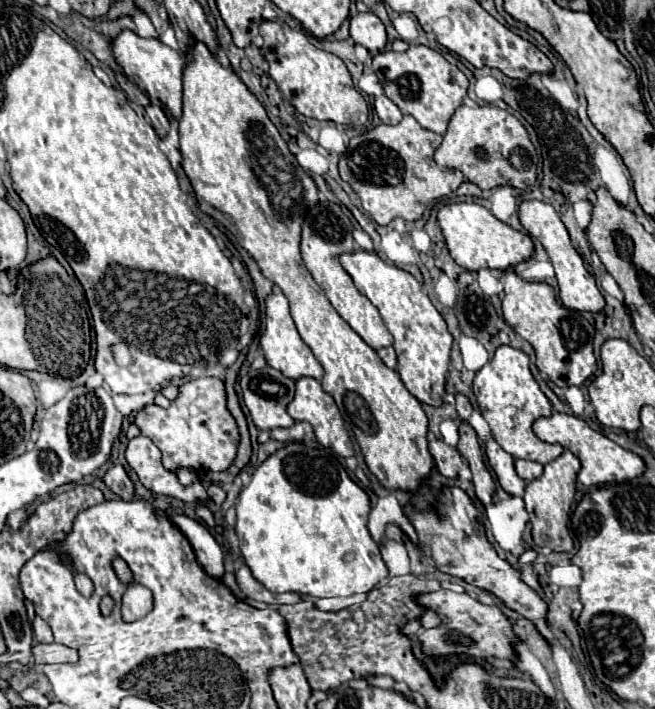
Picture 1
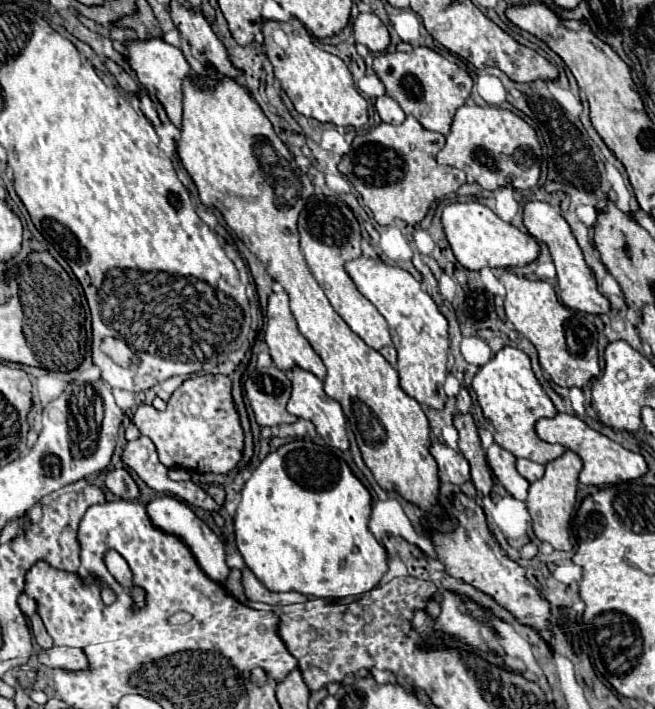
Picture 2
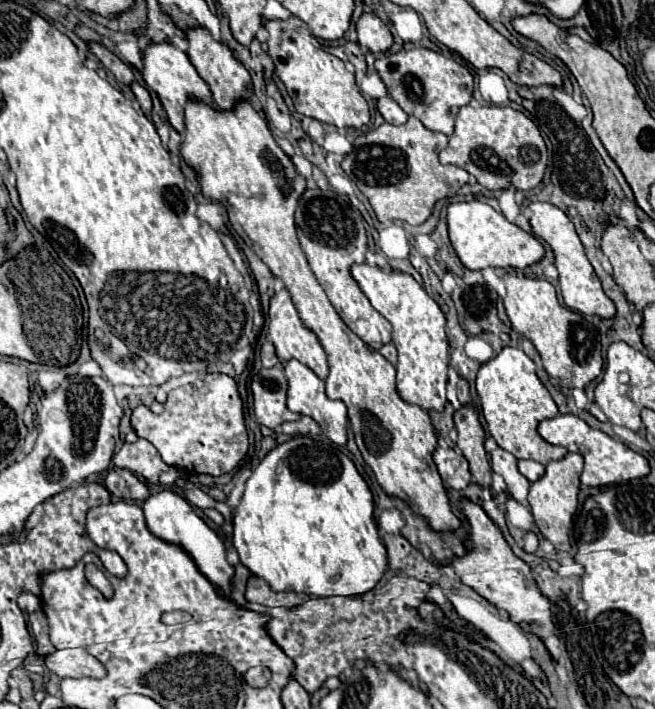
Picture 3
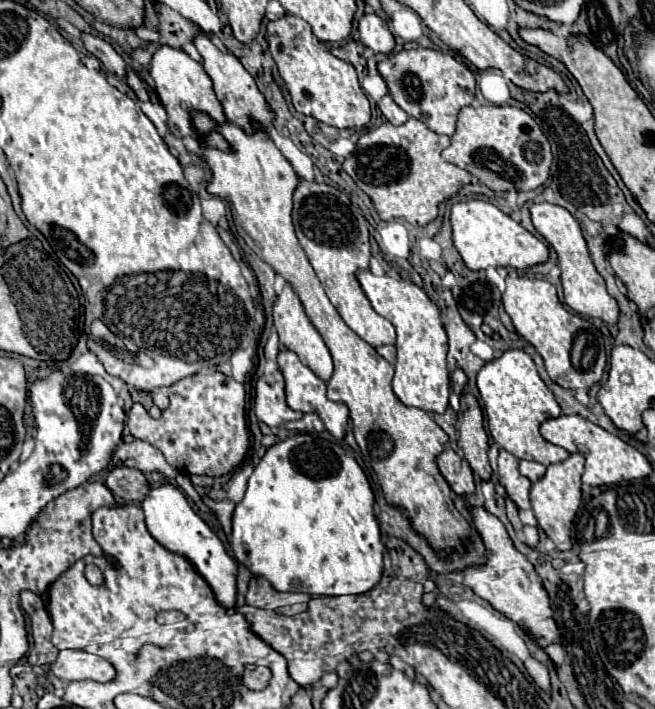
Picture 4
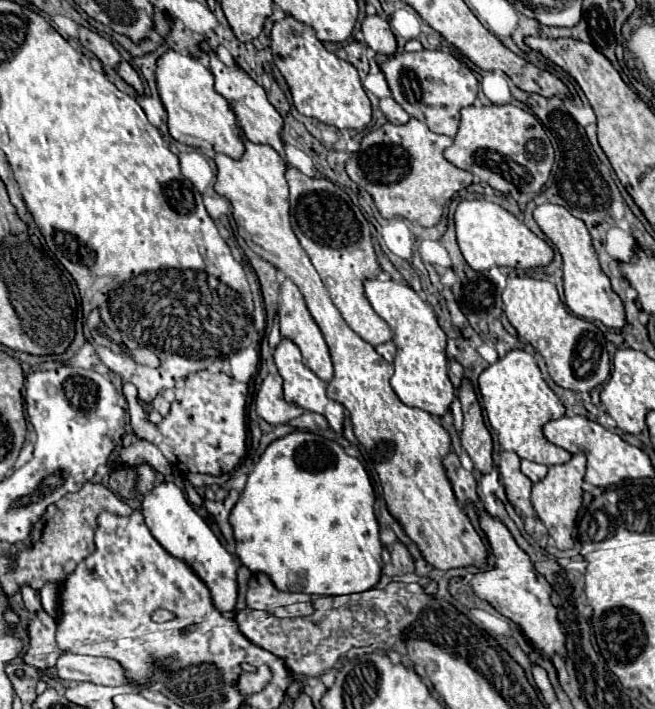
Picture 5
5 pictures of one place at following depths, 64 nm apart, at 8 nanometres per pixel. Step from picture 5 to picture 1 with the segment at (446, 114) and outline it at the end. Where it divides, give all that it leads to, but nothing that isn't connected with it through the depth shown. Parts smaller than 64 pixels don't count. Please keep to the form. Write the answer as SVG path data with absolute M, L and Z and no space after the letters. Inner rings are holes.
M422 44L410 46L406 52L378 52L372 58L372 70L378 76L384 94L402 110L402 114L414 116L422 128L432 130L436 134L446 132L454 110L462 104L462 98L468 90L466 76L444 56Z

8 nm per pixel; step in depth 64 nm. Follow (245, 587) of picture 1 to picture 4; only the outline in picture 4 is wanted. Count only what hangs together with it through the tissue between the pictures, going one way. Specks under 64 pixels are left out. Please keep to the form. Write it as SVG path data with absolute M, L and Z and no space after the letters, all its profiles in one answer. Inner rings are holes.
M252 576L250 584L248 584L248 594L246 594L246 604L250 606L258 606L258 608L268 608L268 610L276 610L276 608L290 608L290 610L280 610L284 614L298 614L302 610L306 610L310 596L308 594L280 594L278 590L274 590L270 586L270 582L262 576Z

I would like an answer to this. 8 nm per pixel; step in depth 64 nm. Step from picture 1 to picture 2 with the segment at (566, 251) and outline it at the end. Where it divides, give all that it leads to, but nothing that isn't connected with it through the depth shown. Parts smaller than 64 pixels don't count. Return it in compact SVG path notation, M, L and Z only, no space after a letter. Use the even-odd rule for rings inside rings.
M530 200L530 202L524 204L524 226L538 242L548 244L548 250L552 254L552 262L554 262L556 274L558 274L558 288L560 288L562 304L572 308L572 310L580 310L580 312L606 314L610 310L610 302L598 292L596 278L594 278L592 270L586 266L582 250L576 244L576 238L572 236L570 226L562 218L562 214L548 202Z

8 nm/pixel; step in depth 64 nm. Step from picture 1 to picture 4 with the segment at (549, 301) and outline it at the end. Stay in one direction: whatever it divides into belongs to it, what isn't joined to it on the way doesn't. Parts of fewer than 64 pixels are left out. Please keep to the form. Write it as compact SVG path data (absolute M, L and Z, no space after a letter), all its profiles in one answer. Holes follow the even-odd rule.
M508 276L502 304L506 314L512 318L516 332L540 352L546 364L546 372L556 384L570 390L578 390L578 388L588 390L592 384L600 382L606 368L602 334L582 316L568 312L560 304L556 288L548 280ZM572 344L574 344L574 364L572 364Z

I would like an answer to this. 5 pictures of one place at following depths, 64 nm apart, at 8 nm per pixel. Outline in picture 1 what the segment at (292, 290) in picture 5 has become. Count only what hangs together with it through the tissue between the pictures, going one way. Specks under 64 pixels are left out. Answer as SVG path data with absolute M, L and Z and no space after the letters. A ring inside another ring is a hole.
M270 294L266 298L266 328L264 328L264 334L260 336L260 348L264 352L268 366L286 374L292 380L298 380L302 376L310 376L310 378L320 380L324 374L320 362L316 360L312 350L304 344L304 340L298 334L296 324L290 316L290 310L288 310L288 300L284 294Z

